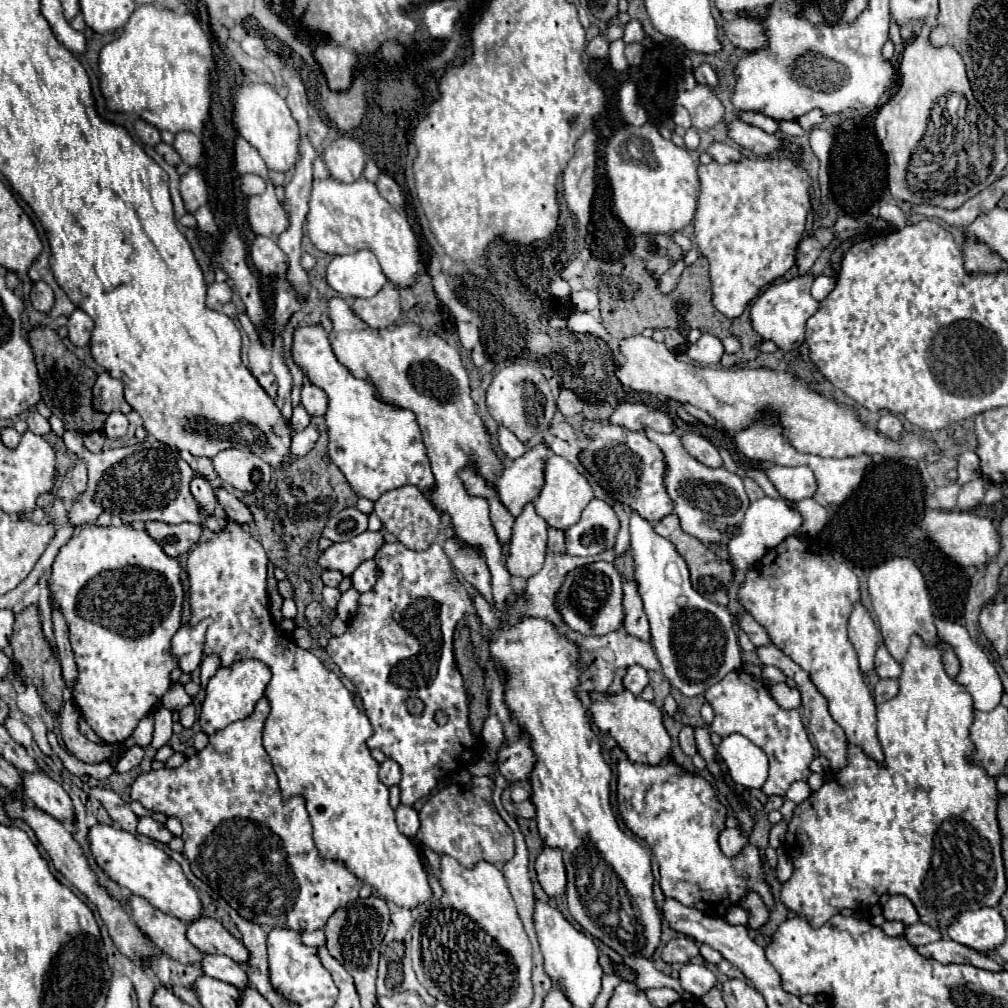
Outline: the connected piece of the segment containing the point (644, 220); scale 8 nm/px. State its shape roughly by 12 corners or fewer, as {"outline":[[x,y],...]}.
{"outline":[[654,124],[606,146],[616,216],[632,234],[692,224],[700,180]]}

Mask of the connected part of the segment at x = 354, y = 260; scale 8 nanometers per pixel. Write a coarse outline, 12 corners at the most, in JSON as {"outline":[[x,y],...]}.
{"outline":[[370,250],[334,256],[328,284],[372,298],[388,282]]}

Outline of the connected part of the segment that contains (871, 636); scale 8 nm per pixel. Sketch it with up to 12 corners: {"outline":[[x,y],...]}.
{"outline":[[856,602],[848,618],[848,638],[860,670],[874,670],[878,630]]}

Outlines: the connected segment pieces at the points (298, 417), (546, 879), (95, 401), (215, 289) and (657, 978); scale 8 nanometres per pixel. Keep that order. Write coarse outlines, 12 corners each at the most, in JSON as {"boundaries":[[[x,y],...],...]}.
{"boundaries":[[[302,406],[294,408],[290,426],[300,432],[310,424],[310,416]],[[544,846],[534,870],[550,898],[564,894],[560,848]],[[100,374],[92,388],[92,406],[98,412],[124,412],[120,380]],[[226,282],[208,286],[206,306],[220,310],[230,302],[232,290]],[[642,954],[626,956],[640,990],[666,988],[690,998],[678,980],[658,972]]]}

